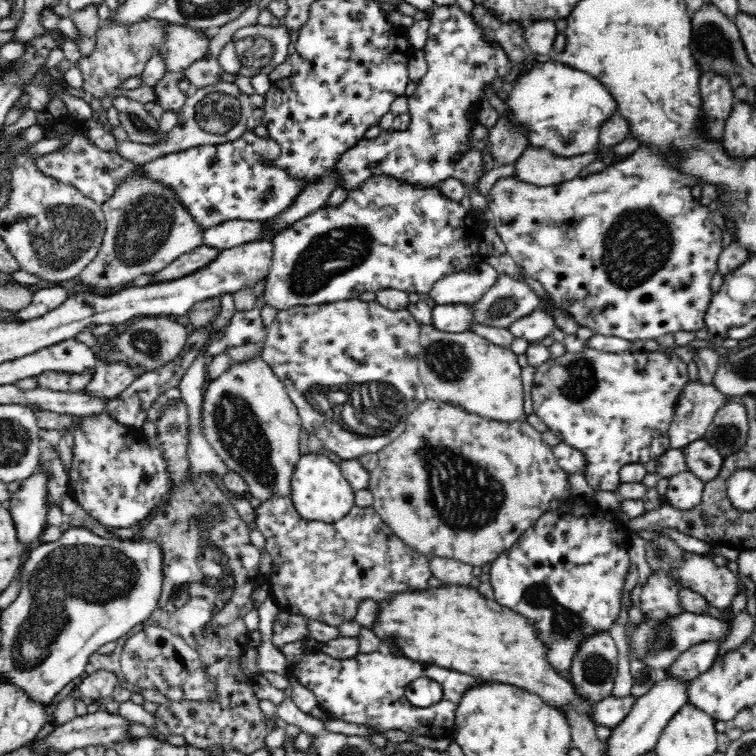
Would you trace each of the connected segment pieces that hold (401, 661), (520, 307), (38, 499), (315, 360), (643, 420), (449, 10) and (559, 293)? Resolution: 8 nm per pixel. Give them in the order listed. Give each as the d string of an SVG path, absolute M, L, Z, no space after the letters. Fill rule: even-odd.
M380 650L370 652L370 654L363 654L360 651L357 656L344 660L333 659L324 653L312 652L304 655L299 662L292 664L290 674L292 674L298 684L305 686L314 693L317 706L322 708L329 718L340 718L346 720L346 722L357 722L358 724L365 724L371 727L375 726L379 730L392 728L394 730L409 731L418 736L435 737L444 736L452 731L454 711L458 706L462 693L470 685L475 685L478 681L482 681L482 679L476 679L474 676L462 674L449 668L442 668L436 664L420 663L406 657L394 657L394 655L382 653ZM421 676L433 678L434 682L438 682L443 690L440 702L428 708L411 705L404 694L406 684Z
M499 275L496 284L469 307L473 322L482 326L507 328L517 318L534 312L539 305L538 296L526 282Z
M38 468L36 473L24 480L22 488L12 494L12 498L8 501L7 507L14 522L20 546L24 542L34 544L36 540L42 544L41 540L39 540L39 534L48 526L46 522L46 497L48 497L48 492L45 483L45 474L43 474L41 468Z
M358 298L335 300L326 304L298 305L295 307L280 309L276 319L265 328L265 338L262 340L262 352L260 358L271 368L274 376L282 382L288 397L292 400L301 419L301 424L308 432L318 436L326 445L326 449L332 451L341 459L356 459L370 453L380 453L382 448L391 444L402 432L405 431L410 414L427 398L425 387L422 385L419 362L419 328L421 323L406 308L402 310L390 310L382 306L376 299L364 301Z
M586 346L586 348L579 353L567 352L564 356L558 358L550 357L550 360L544 362L544 364L538 365L534 381L530 386L530 399L532 399L532 410L545 425L548 431L558 436L560 442L578 450L584 458L586 458L586 465L583 466L584 478L588 484L592 486L596 491L609 490L615 492L615 488L618 483L621 483L618 477L619 468L626 464L636 463L646 465L651 461L660 457L668 448L670 448L668 430L672 422L672 416L674 416L674 406L676 406L676 399L680 396L680 390L682 386L686 384L689 379L687 365L680 361L676 355L669 357L665 353L660 352L648 352L648 351L628 351L628 352L602 352Z
M456 3L452 4L452 6L435 6L431 16L428 19L428 40L426 40L426 44L423 48L425 51L425 59L428 63L428 70L427 73L418 81L418 88L416 88L416 92L414 92L411 97L408 97L409 108L407 112L409 112L411 116L411 121L408 128L403 131L397 131L393 128L386 131L383 130L376 138L364 137L362 140L359 140L354 145L354 148L350 148L350 150L348 150L348 152L342 156L342 159L340 159L340 162L338 162L338 164L336 164L336 168L334 168L334 174L336 174L336 171L338 171L338 173L341 174L341 180L343 180L340 187L346 187L349 190L352 190L354 187L358 186L358 184L362 184L364 180L370 179L370 176L380 176L380 174L394 176L403 182L408 182L409 184L413 184L413 186L417 187L434 186L437 185L438 182L442 182L442 180L450 178L450 176L462 180L468 189L472 186L478 186L478 182L482 177L482 173L480 173L480 162L482 160L482 154L484 151L482 150L481 144L469 149L466 142L466 133L468 132L469 128L472 126L472 124L478 124L479 120L482 119L475 112L474 105L477 98L484 96L484 83L494 80L494 78L497 76L502 78L514 64L508 60L508 57L506 54L504 54L504 51L500 49L500 45L490 45L490 43L486 43L486 41L482 39L482 33L480 33L479 26L472 20L471 15L466 15L466 13L463 13Z
M639 147L625 159L606 167L598 174L589 174L584 178L574 178L561 184L542 187L523 182L514 175L498 178L488 193L485 195L487 210L491 222L493 222L497 235L504 243L508 254L525 273L540 282L549 294L554 308L566 310L579 326L588 327L596 334L602 336L618 336L628 340L650 340L678 330L693 331L703 329L706 307L710 302L713 292L710 290L710 280L717 272L717 258L722 250L722 233L712 222L712 215L708 214L705 206L698 204L690 194L692 187L698 181L694 177L686 177L682 172L671 168L665 158L659 158L649 148Z

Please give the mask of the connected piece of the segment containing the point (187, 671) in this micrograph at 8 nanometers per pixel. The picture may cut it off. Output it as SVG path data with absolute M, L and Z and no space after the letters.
M148 626L140 632L134 632L134 636L125 641L121 653L121 671L128 683L145 689L159 690L172 700L196 699L196 701L203 701L208 697L213 697L213 690L216 688L213 688L211 682L207 682L204 669L195 650L192 650L179 636L174 636L170 630L156 626Z

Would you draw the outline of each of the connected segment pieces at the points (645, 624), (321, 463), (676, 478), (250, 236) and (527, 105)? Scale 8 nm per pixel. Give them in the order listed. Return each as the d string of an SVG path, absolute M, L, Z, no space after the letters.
M682 611L665 619L650 619L643 616L637 624L626 621L624 636L627 640L628 657L636 657L636 661L652 668L652 670L668 670L674 665L680 654L691 646L705 640L726 638L731 630L731 624L723 624L716 617L706 613L696 614Z
M320 454L302 456L292 474L292 502L302 519L331 524L345 518L355 505L355 490L342 476L338 464Z
M682 471L669 478L665 503L680 510L690 510L702 502L705 482L690 471Z
M232 219L204 231L204 243L218 249L230 249L240 244L260 240L263 221Z
M547 61L536 63L529 71L518 75L502 94L502 100L506 104L503 117L517 128L518 132L527 140L527 146L537 150L547 150L560 158L572 158L595 152L598 147L599 128L602 122L616 113L614 99L610 93L587 72L572 70L568 66L556 62Z

